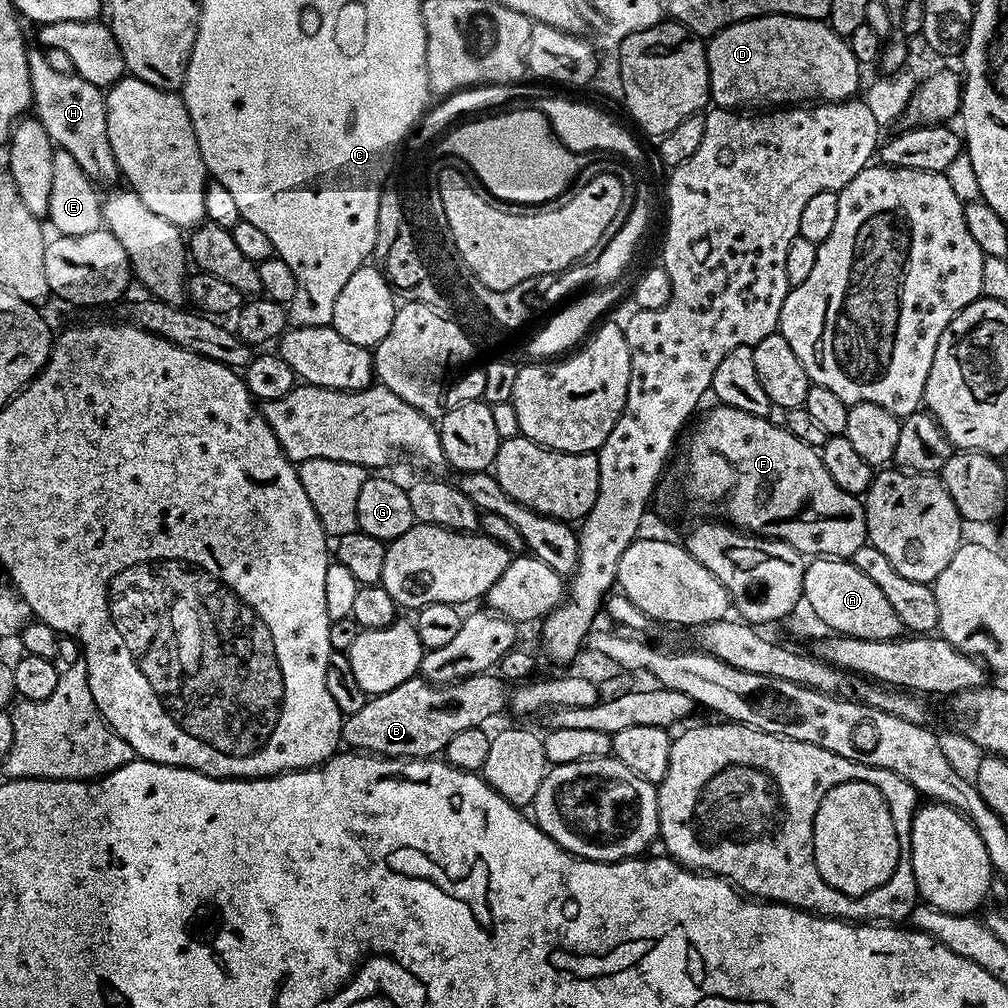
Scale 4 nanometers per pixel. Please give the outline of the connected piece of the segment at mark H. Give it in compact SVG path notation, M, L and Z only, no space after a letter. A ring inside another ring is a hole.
M36 44L28 45L27 66L30 69L33 109L53 145L72 154L78 166L81 166L83 172L92 179L93 184L119 185L116 183L121 183L122 177L107 142L103 89L94 86L92 82L87 82L72 71L54 70L46 60L45 51Z

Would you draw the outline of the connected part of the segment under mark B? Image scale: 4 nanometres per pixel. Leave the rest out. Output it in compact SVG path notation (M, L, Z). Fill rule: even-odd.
M492 672L439 686L413 678L394 686L394 690L386 690L386 694L371 697L362 710L347 717L342 724L342 740L349 749L377 756L436 758L454 734L487 725L487 720L506 708L509 700L509 685Z

